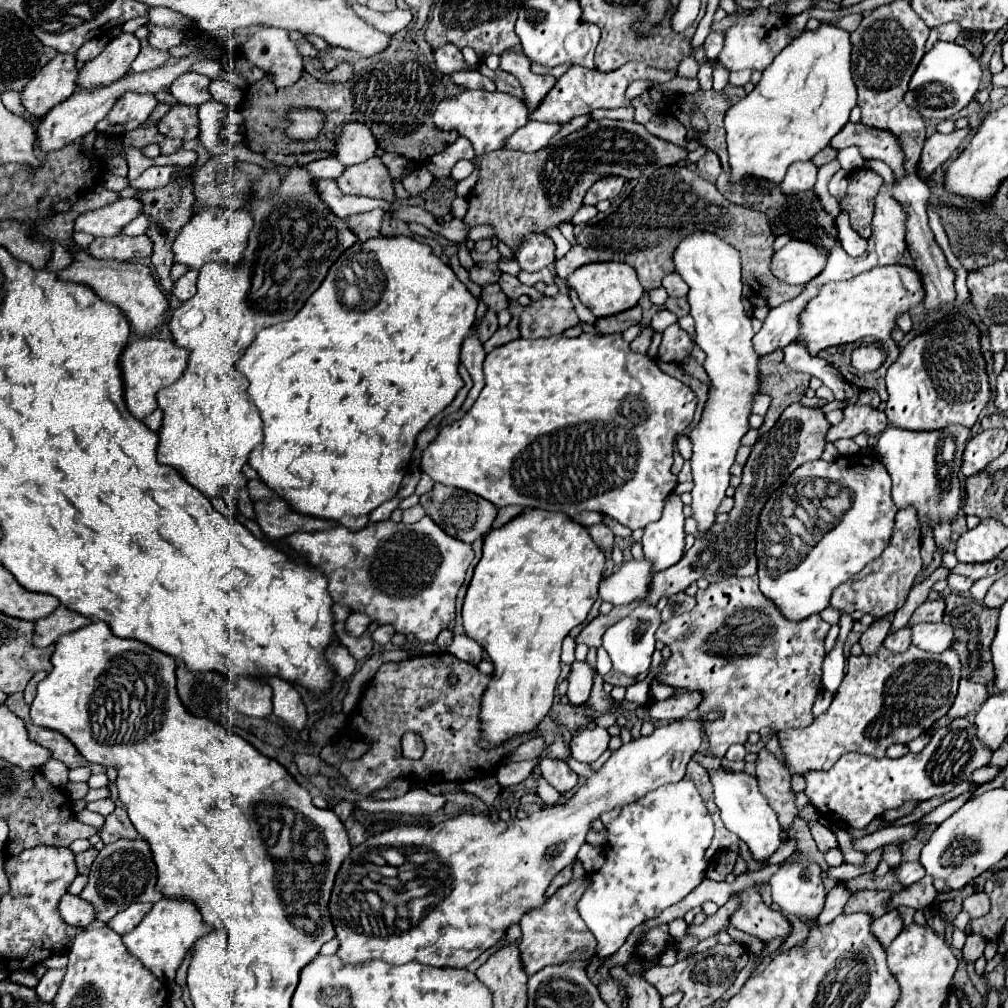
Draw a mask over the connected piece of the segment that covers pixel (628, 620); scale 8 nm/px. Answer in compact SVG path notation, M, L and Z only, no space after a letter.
M640 604L636 606L626 618L622 618L618 624L614 624L612 628L606 630L604 634L604 650L610 654L614 670L626 674L626 676L640 676L644 672L648 672L650 662L652 662L652 654L654 654L654 632L660 626L660 612L656 610L656 606L650 604Z

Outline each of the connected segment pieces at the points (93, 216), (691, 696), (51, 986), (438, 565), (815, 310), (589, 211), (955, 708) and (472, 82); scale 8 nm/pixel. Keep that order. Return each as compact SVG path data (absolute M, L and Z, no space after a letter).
M134 198L128 200L116 200L112 204L106 204L104 208L84 212L76 218L74 230L76 232L88 232L92 236L116 236L120 234L120 228L140 216L142 204Z
M682 692L674 698L652 702L650 704L650 718L654 720L680 720L696 710L700 704L700 694L696 692Z
M62 968L62 970L48 970L48 972L42 976L40 984L36 986L36 992L38 992L40 1000L44 1000L44 1002L52 1002L52 1000L54 1000L56 992L58 992L58 988L60 988L60 984L62 984L64 972L66 972L66 968Z
M424 516L416 524L394 524L392 520L376 524L370 522L360 532L350 532L344 526L320 532L294 532L292 536L286 536L284 542L288 542L312 566L324 570L334 602L346 604L352 612L364 612L378 624L392 624L396 632L414 634L418 642L434 642L436 636L454 620L456 594L474 560L472 546L442 532L430 516Z
M878 266L844 282L828 282L800 312L800 330L796 342L812 356L830 346L856 342L872 336L874 340L888 340L896 328L896 314L908 312L924 298L920 274L906 266Z
M582 206L574 216L572 216L572 224L576 226L576 224L582 224L582 222L588 222L590 218L594 218L598 214L598 210L594 208L594 206Z
M966 678L960 680L960 688L958 688L958 696L948 712L950 718L966 718L970 714L974 714L986 700L986 688L982 684L975 684Z
M464 70L456 72L456 74L452 74L452 80L456 84L468 88L468 90L474 90L474 88L482 88L482 90L488 90L488 92L496 90L496 84L490 78L482 76L478 70L474 70L474 72L464 72Z

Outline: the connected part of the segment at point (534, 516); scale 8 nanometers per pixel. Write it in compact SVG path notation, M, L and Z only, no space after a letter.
M526 510L506 526L484 538L482 560L474 568L468 586L462 618L464 632L476 640L494 664L492 680L480 702L480 748L496 748L516 736L534 732L548 714L560 676L560 646L568 632L582 624L598 598L598 584L604 570L604 554L584 526L560 512Z

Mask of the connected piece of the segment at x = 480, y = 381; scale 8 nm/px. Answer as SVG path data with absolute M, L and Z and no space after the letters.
M470 334L464 338L462 342L462 348L460 348L460 362L466 366L466 370L470 372L472 380L474 380L474 386L462 406L462 412L468 412L470 406L476 402L478 394L482 392L484 388L484 372L482 372L482 362L484 362L484 348L482 348L482 342L478 340L476 334Z

